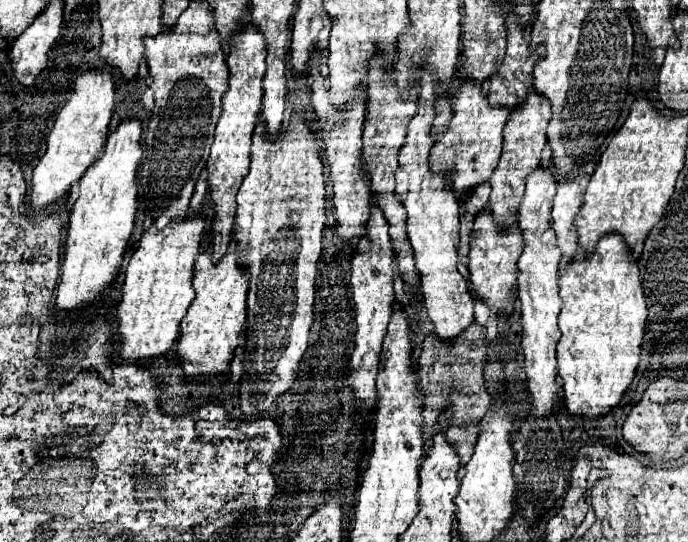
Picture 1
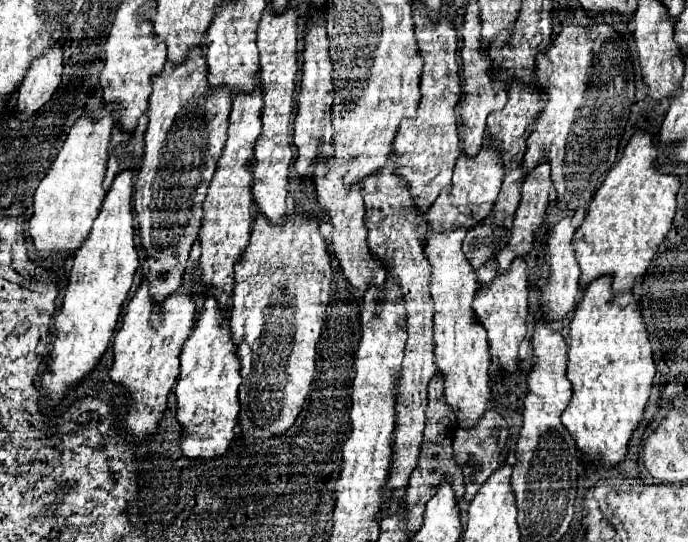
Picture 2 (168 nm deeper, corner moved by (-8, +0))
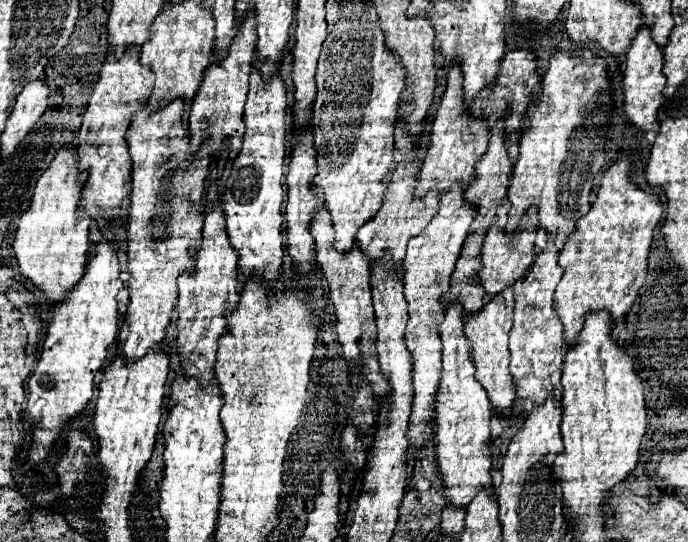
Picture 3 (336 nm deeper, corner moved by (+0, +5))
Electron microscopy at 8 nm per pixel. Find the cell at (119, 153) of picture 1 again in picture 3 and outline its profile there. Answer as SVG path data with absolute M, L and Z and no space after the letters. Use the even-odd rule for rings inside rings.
M102 238L92 246L82 280L72 288L68 300L54 308L54 320L50 324L42 356L28 380L26 414L34 424L32 444L28 450L32 464L42 464L48 458L68 420L80 416L88 406L94 394L94 376L102 370L108 358L108 348L118 336L116 294L122 288L124 282L120 280L120 262L114 246Z

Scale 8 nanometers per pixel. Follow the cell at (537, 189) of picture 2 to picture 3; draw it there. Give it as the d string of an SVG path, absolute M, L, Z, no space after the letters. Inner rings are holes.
M530 210L528 214L524 214L524 226L520 232L512 234L512 238L508 238L500 230L488 230L488 234L484 238L484 246L482 246L482 268L476 274L478 282L486 290L488 298L494 298L504 288L508 288L514 282L518 282L520 278L524 278L524 274L528 272L528 268L534 262L534 230L536 230L536 210Z

